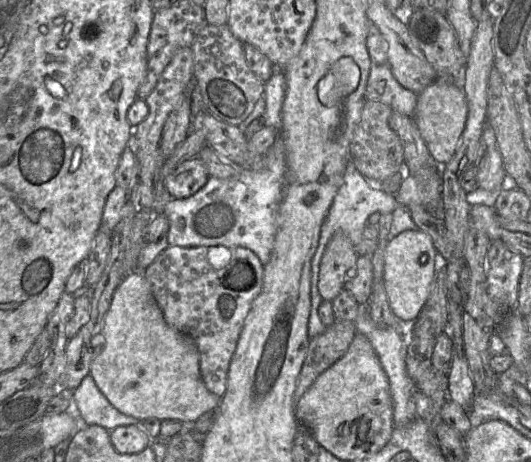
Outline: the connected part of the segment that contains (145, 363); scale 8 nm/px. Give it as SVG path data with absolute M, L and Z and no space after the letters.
M144 272L125 277L116 288L104 317L100 337L94 345L89 375L113 407L139 420L156 418L160 421L195 423L202 414L217 408L220 403L220 397L211 393L202 380L199 353L194 341L166 323Z

